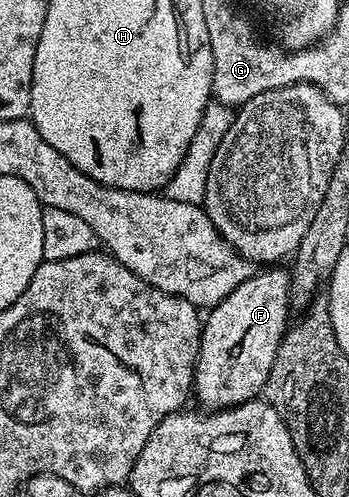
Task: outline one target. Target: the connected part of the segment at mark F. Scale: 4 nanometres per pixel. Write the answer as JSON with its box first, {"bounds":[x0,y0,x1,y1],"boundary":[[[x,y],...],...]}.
{"bounds":[193,267,291,409],"boundary":[[[286,267],[256,271],[248,280],[241,282],[241,286],[233,290],[233,294],[226,296],[220,304],[214,305],[208,311],[211,312],[208,316],[206,313],[199,334],[199,357],[195,360],[193,381],[194,399],[199,399],[204,409],[232,408],[235,404],[256,399],[262,393],[269,378],[269,370],[273,368],[273,358],[277,358],[277,350],[289,327],[287,312],[289,313],[290,290],[291,274]]]}

